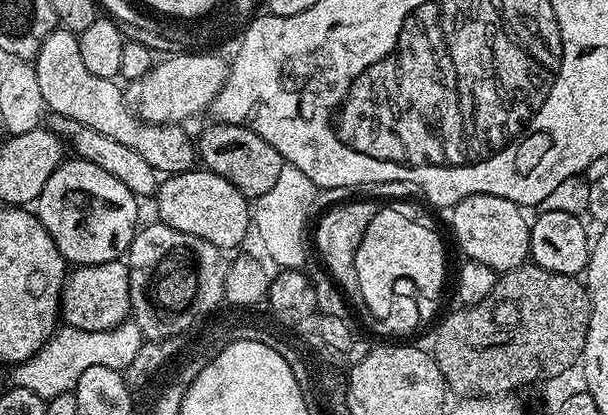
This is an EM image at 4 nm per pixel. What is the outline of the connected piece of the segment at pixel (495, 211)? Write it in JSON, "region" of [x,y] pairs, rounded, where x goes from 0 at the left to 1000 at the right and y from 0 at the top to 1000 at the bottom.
{"region":[[[778,467],[748,492],[738,518],[745,566],[773,631],[803,639],[819,660],[865,636],[872,617],[873,552],[852,489],[811,467]]]}

